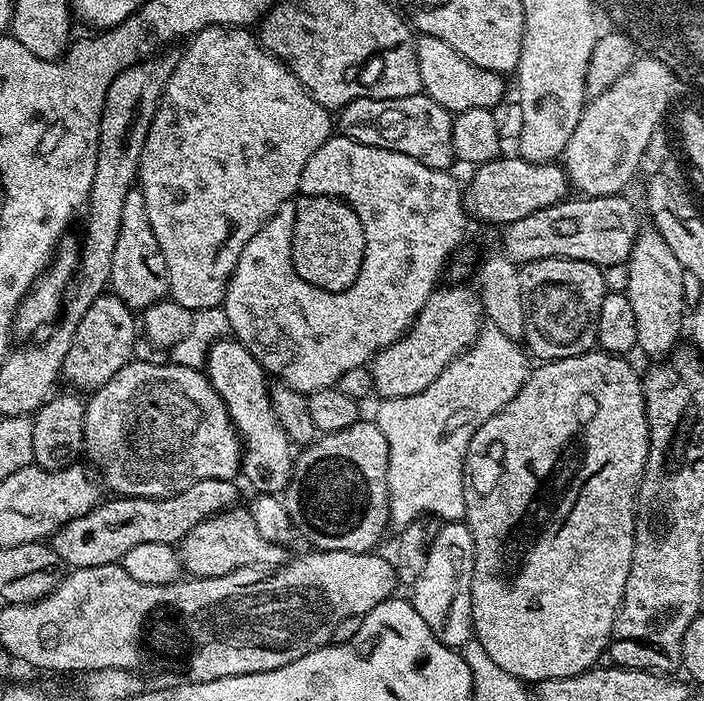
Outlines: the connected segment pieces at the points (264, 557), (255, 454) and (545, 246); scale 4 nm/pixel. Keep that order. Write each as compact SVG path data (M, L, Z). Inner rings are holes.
M233 506L198 522L198 526L194 526L194 530L190 530L180 541L178 551L182 568L189 577L221 576L239 568L260 568L264 564L279 566L289 559L289 549L285 545L262 538L249 509L240 507Z
M235 338L216 340L208 349L205 375L223 398L227 412L241 439L241 469L259 493L278 494L292 476L294 450L269 400L268 374L257 359Z
M624 194L615 196L581 195L576 198L580 200L565 198L559 200L557 204L534 210L532 214L526 214L526 218L518 218L518 222L503 225L504 246L502 246L502 252L515 262L541 260L542 258L566 258L567 260L590 262L597 266L605 266L604 264L623 265L628 259L638 231L636 212L626 197L627 195Z

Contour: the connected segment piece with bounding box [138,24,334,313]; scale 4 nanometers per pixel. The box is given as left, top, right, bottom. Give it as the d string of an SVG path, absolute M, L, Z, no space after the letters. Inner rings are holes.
M215 24L204 28L191 37L188 49L180 52L180 61L170 74L157 106L153 121L150 122L149 133L146 134L145 145L142 146L138 187L142 198L146 198L146 210L150 214L150 226L154 226L154 238L158 238L158 246L162 246L162 258L166 258L166 274L168 275L168 296L180 306L193 313L207 308L218 308L223 305L224 292L228 289L228 279L232 277L234 266L250 238L258 234L258 230L267 222L281 206L291 200L300 191L302 170L306 170L306 162L314 158L314 150L328 141L334 132L334 116L311 96L294 78L294 74L277 56L265 50L255 35L252 36L247 27Z

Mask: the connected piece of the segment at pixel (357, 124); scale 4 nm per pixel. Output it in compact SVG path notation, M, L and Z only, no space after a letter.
M423 94L399 96L389 100L371 100L359 96L339 109L338 128L343 135L359 144L406 154L406 158L414 158L422 162L422 166L448 170L453 167L451 164L454 164L452 118L453 113Z

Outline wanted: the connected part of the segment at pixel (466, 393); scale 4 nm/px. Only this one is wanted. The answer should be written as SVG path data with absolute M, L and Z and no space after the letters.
M489 322L481 323L480 332L472 347L451 360L418 394L393 400L381 399L380 409L374 415L374 422L382 430L388 443L388 518L393 529L405 528L419 516L439 518L444 522L464 520L464 459L470 446L470 438L483 420L489 420L496 412L511 402L514 394L524 384L530 371L529 357L520 353L521 345L510 339Z

